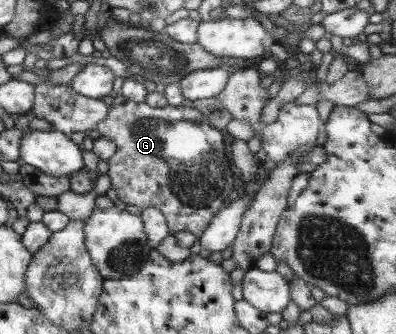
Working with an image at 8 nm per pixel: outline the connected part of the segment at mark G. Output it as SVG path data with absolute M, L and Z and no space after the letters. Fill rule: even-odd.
M115 95L113 102L109 104L109 112L103 121L95 126L101 137L108 138L116 146L115 152L106 160L108 163L107 175L110 184L117 193L117 199L125 205L135 206L143 211L147 208L157 208L167 224L168 235L174 236L181 230L192 233L195 238L210 225L209 220L214 219L219 208L223 206L223 200L227 200L229 190L233 191L235 184L221 184L225 180L225 174L233 176L229 168L227 156L223 158L223 136L219 130L211 128L209 124L193 124L193 122L169 122L149 116L137 116L139 110L145 112L144 102L131 102L124 96ZM213 168L219 168L219 180L213 178Z

